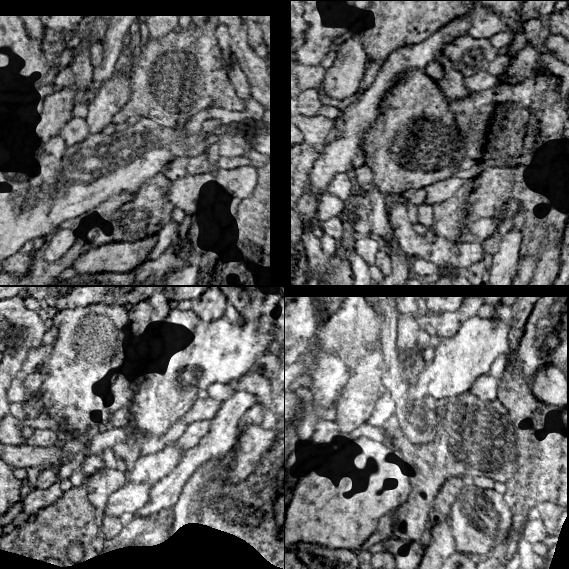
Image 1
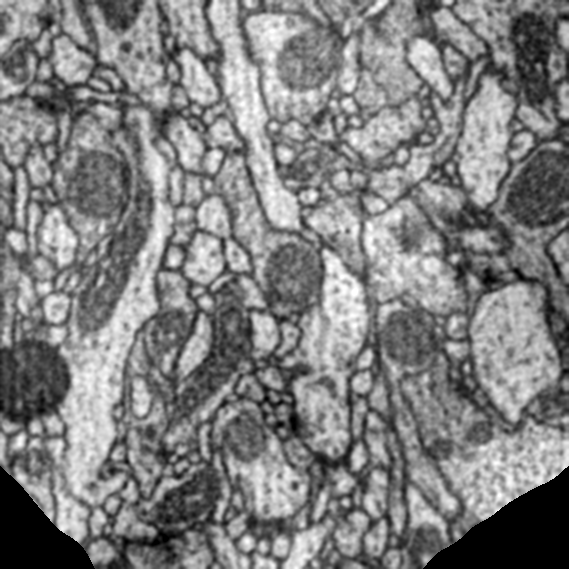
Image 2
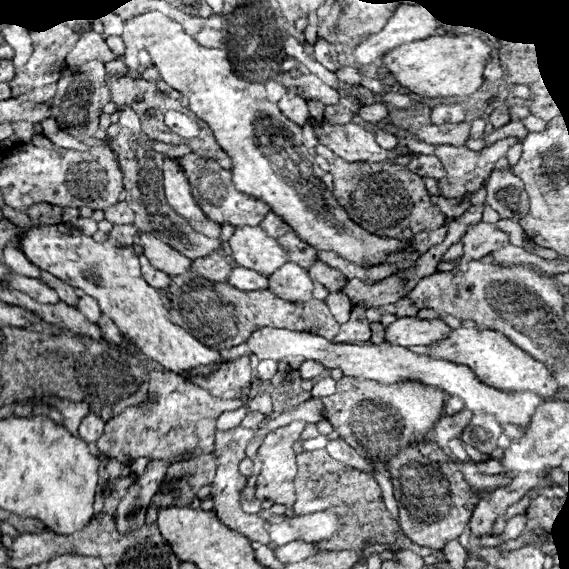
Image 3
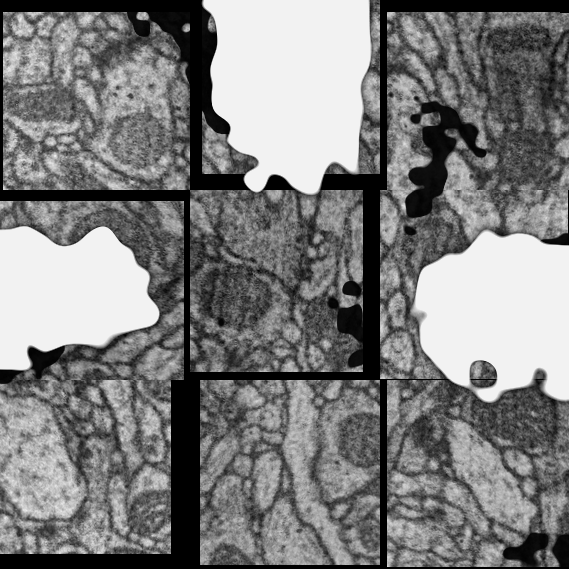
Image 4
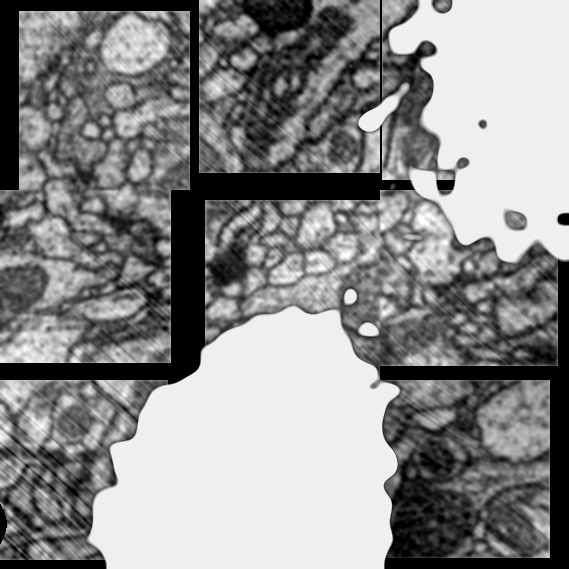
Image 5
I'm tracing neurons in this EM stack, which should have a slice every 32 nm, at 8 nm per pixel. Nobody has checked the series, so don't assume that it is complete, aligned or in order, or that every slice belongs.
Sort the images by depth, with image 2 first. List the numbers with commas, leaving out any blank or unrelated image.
2, 3, 4, 1, 5

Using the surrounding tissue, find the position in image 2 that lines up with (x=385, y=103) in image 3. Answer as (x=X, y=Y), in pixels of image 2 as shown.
(x=1, y=233)

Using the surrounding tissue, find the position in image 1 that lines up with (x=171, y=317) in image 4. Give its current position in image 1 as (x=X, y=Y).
(x=239, y=49)

